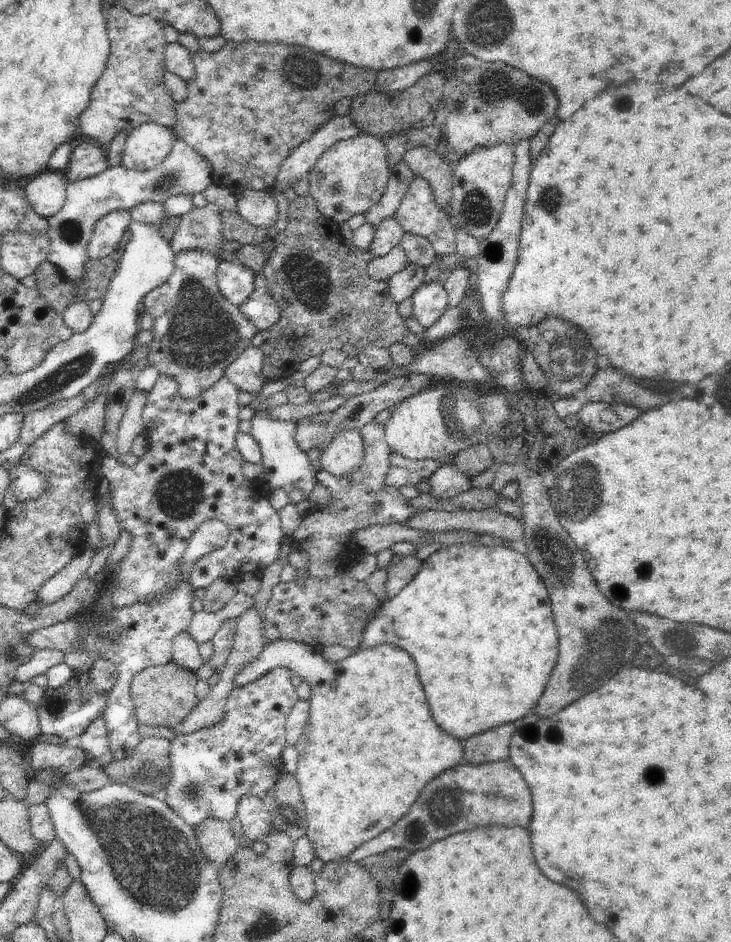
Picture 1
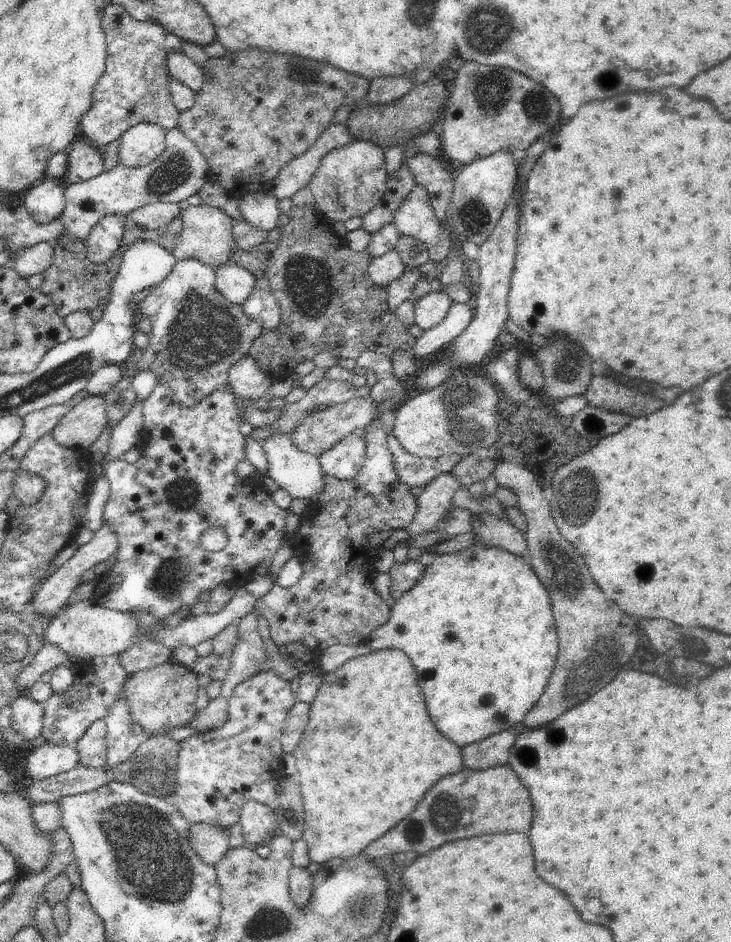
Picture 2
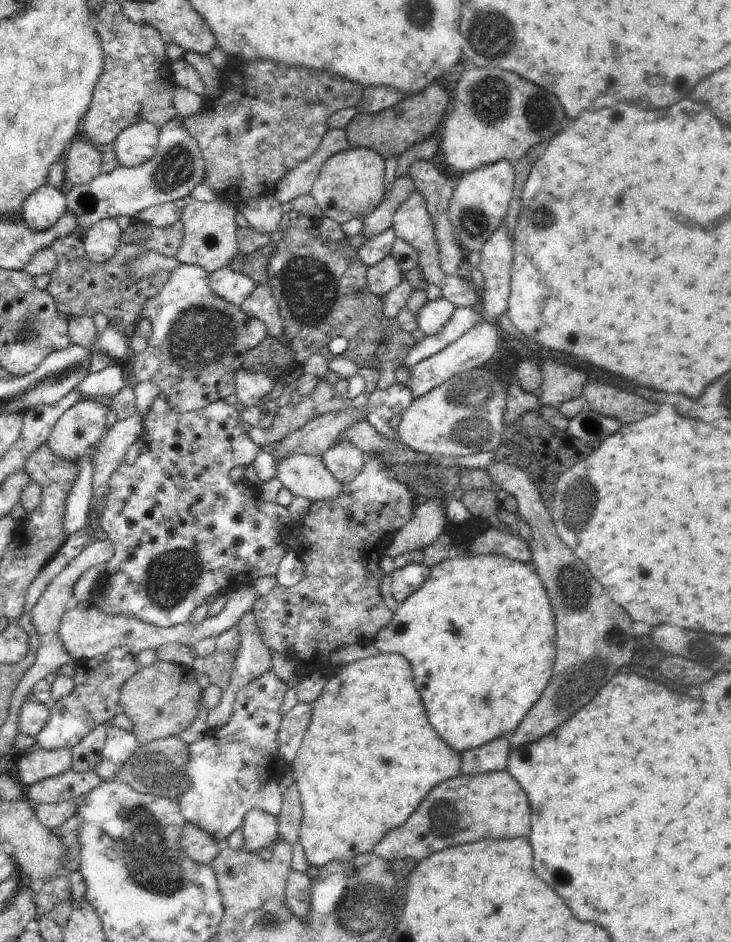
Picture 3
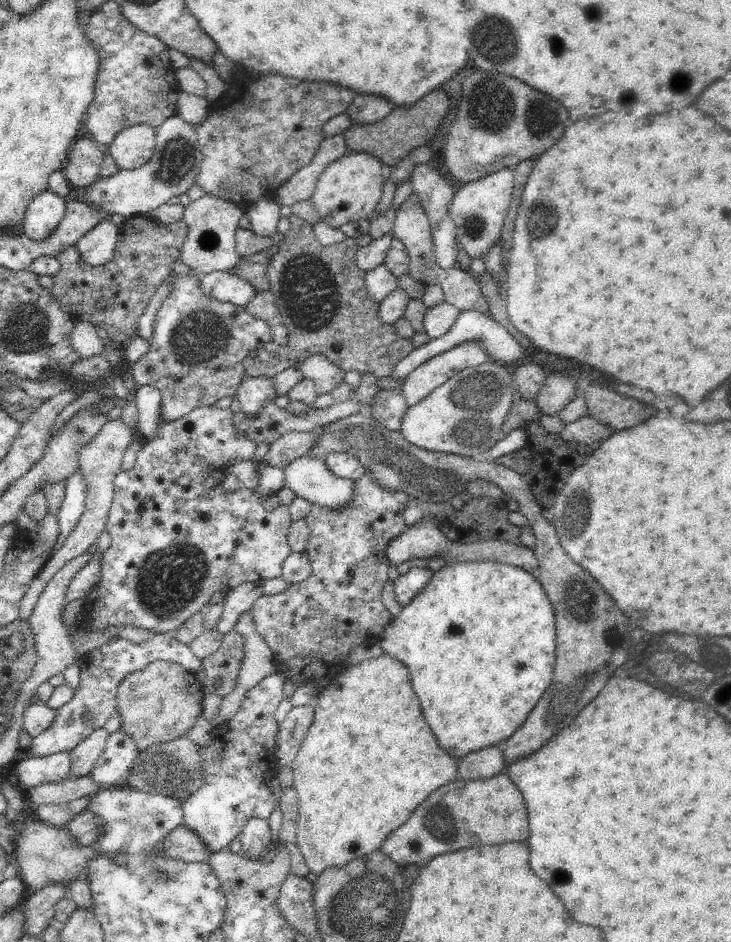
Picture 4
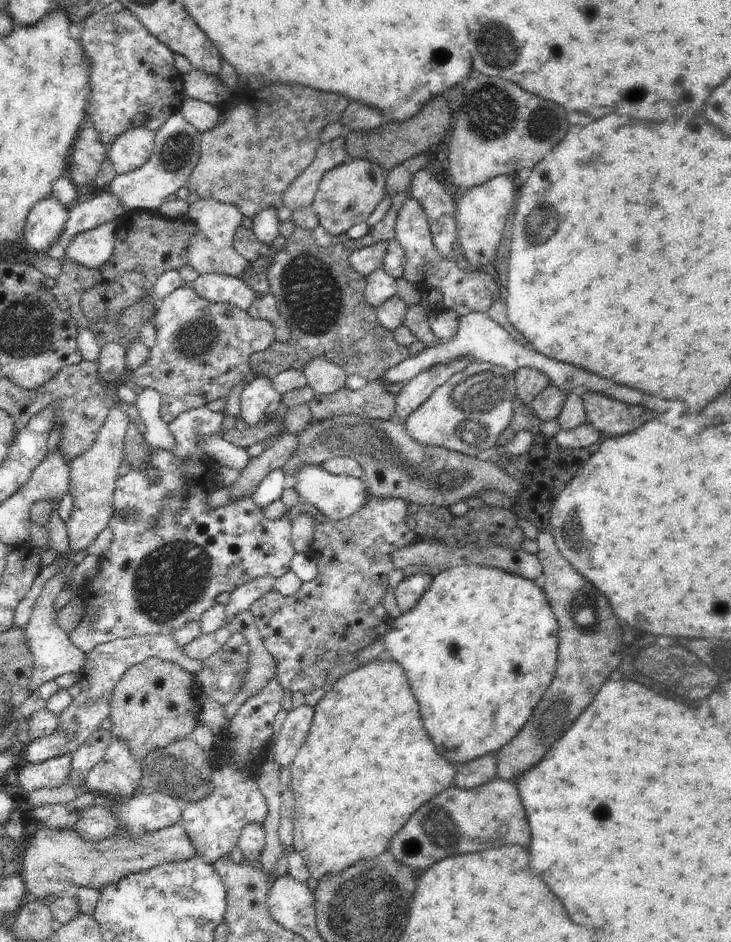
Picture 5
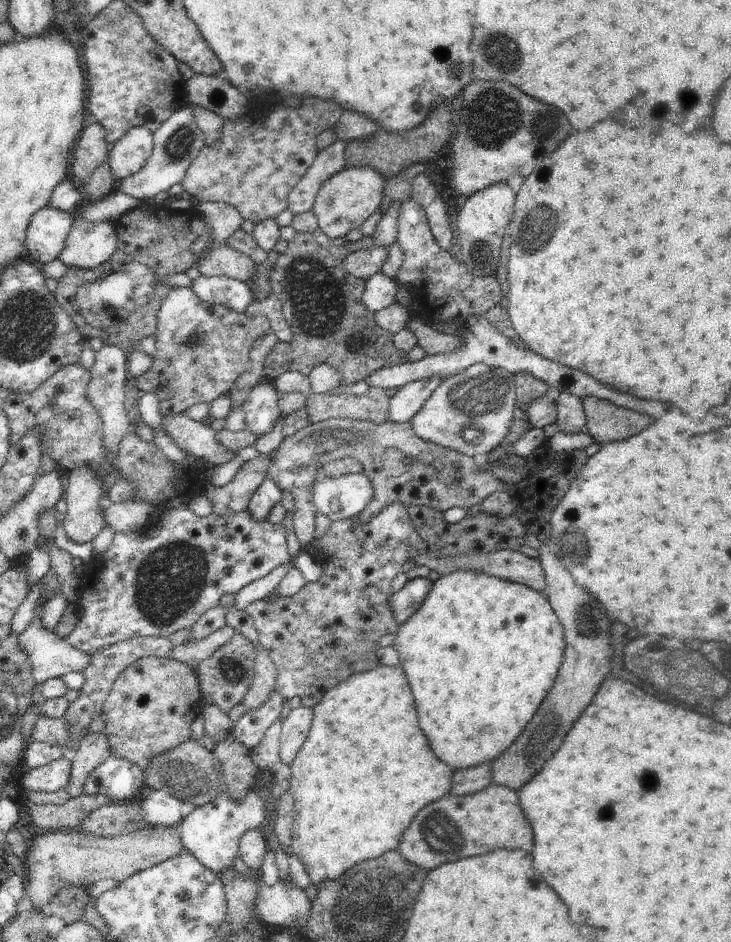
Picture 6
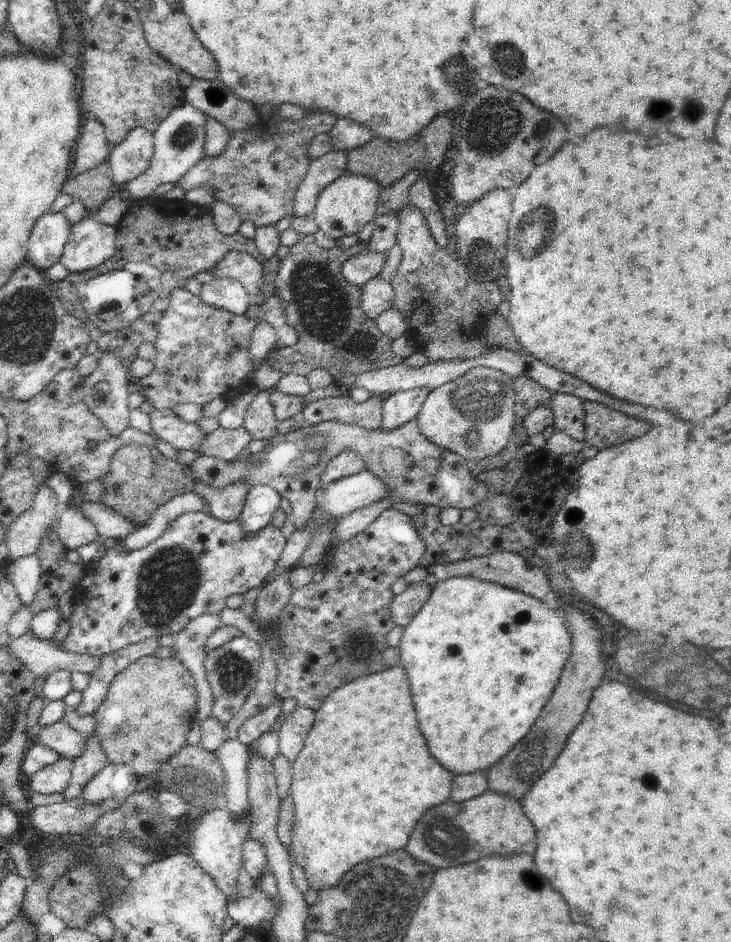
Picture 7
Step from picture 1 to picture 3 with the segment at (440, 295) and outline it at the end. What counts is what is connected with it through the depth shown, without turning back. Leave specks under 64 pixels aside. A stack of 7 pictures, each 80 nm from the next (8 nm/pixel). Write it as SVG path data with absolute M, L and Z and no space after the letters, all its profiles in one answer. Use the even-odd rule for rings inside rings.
M446 297L427 301L417 314L419 329L427 336L438 334L457 309Z

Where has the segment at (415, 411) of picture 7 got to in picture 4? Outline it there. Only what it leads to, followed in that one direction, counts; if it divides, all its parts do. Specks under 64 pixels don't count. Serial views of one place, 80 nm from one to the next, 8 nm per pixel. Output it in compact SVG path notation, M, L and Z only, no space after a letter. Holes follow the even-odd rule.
M465 342L421 364L400 385L407 410L461 370L490 360L479 343Z

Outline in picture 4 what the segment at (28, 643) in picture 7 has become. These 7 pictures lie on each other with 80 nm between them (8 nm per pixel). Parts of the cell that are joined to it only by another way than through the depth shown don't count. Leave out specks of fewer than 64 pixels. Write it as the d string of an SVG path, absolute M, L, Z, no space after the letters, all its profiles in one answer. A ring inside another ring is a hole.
M92 552L82 553L65 564L46 584L42 591L32 614L29 616L29 625L35 640L36 660L30 678L22 685L19 697L17 698L13 719L11 720L10 730L6 732L1 740L1 744L17 744L18 734L23 726L23 713L27 705L30 704L36 694L37 688L56 676L59 672L65 672L72 666L80 666L82 656L77 653L76 647L71 641L68 628L62 623L62 609L66 605L65 596L71 580L78 574L78 571L90 560Z

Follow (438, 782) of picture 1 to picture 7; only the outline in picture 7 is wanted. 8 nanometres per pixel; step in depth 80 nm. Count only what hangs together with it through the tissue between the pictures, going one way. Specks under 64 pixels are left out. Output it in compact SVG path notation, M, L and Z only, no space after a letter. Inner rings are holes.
M489 789L465 802L446 800L444 804L428 808L404 850L414 860L442 869L468 864L486 856L516 856L536 853L537 839L532 822L524 815L521 802L512 796Z

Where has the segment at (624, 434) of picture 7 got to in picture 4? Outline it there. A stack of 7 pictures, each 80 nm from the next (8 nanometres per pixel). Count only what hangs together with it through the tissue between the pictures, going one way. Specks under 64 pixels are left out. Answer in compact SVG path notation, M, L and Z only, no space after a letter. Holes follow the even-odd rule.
M588 384L585 390L588 416L599 423L610 427L612 431L631 429L656 414L656 410L648 404L638 404L608 387Z

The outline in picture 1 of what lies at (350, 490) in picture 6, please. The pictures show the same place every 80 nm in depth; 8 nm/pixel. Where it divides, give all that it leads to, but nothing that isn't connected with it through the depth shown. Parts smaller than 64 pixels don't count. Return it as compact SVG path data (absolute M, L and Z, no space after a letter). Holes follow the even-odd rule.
M256 411L251 418L251 435L258 441L262 453L263 478L272 489L284 488L295 505L309 498L312 489L318 483L319 473L312 465L306 451L301 451L295 443L294 437L297 424L290 421L273 421L268 418L266 411Z

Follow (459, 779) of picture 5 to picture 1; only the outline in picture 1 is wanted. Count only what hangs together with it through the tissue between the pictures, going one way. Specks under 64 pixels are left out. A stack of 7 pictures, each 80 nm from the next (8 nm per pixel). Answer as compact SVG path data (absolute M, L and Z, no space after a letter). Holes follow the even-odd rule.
M515 723L490 729L464 742L464 762L473 765L505 761L509 758L509 748L515 731Z

